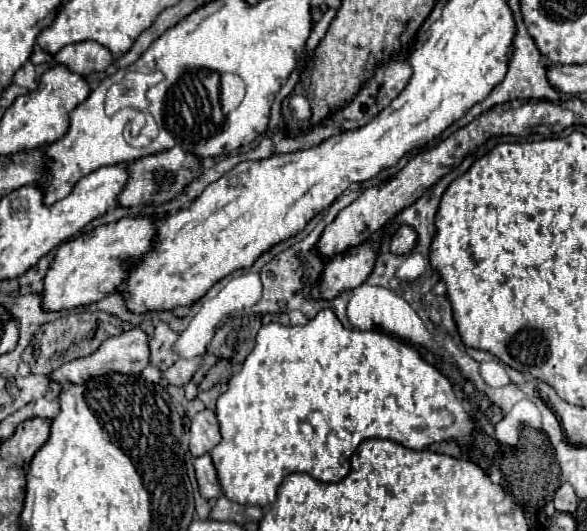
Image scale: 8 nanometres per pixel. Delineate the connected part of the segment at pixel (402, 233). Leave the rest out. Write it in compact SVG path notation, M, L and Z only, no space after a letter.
M400 226L394 232L394 236L390 238L390 252L398 254L398 256L410 254L414 250L416 238L418 238L418 234L416 234L416 230L412 226Z

